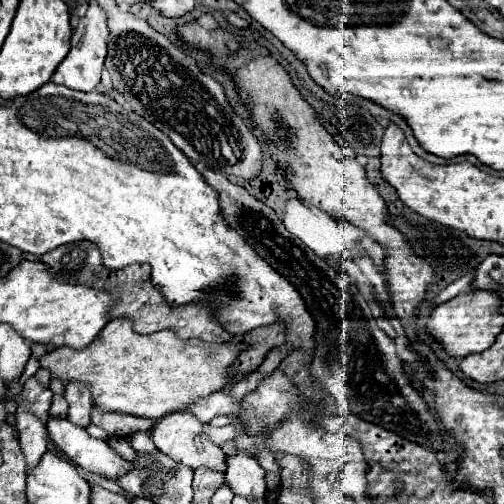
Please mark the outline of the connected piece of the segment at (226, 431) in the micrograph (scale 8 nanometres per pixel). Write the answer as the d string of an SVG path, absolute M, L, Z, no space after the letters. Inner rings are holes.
M206 423L206 425L204 425L204 433L208 435L208 439L210 439L212 443L222 445L224 441L232 439L232 437L238 433L238 429L232 427L232 425L226 425L226 427L212 427L212 425Z

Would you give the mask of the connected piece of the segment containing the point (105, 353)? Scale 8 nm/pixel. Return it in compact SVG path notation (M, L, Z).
M112 319L104 327L104 333L100 331L100 337L96 337L96 341L92 341L84 351L74 351L68 347L54 349L40 357L40 367L48 369L52 379L60 379L62 385L68 385L70 381L84 383L90 389L96 407L102 411L120 411L146 419L160 419L172 411L186 409L198 397L208 397L214 391L222 391L230 379L230 365L236 361L244 347L246 345L242 343L204 343L200 339L184 341L178 339L172 331L138 335L132 329L130 319Z

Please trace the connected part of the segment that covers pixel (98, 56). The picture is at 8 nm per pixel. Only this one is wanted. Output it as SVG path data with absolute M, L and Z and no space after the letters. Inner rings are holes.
M92 1L86 15L78 21L78 27L74 29L74 35L72 35L72 49L70 49L68 57L58 65L52 81L60 83L60 85L66 85L70 89L76 89L76 91L94 91L96 85L100 83L100 73L104 69L106 43L108 43L106 15L96 5L96 1Z

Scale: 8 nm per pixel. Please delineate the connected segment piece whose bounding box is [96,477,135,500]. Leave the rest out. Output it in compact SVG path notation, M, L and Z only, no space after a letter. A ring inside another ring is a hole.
M97 477L96 484L104 487L105 489L107 489L109 491L112 491L115 493L120 493L120 494L124 495L126 498L128 498L129 500L132 500L133 498L135 498L135 496L133 496L129 493L126 493L123 489L121 489L116 481L108 480L108 479L102 478L102 477Z

